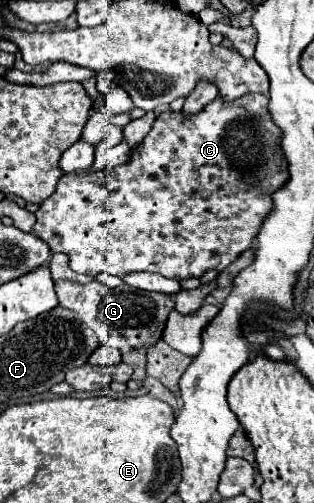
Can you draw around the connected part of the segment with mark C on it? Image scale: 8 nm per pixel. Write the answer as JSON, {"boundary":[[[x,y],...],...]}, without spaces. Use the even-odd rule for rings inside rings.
{"boundary":[[[246,94],[234,102],[222,102],[216,98],[202,112],[194,116],[182,116],[178,112],[164,112],[154,120],[154,126],[148,132],[148,136],[130,152],[130,160],[126,164],[116,166],[112,170],[100,170],[94,174],[86,174],[86,176],[64,174],[56,186],[56,192],[50,198],[46,198],[40,204],[38,212],[34,214],[36,216],[34,234],[40,236],[50,246],[52,252],[68,254],[70,268],[74,272],[82,272],[90,276],[98,276],[100,272],[108,272],[114,276],[126,276],[130,272],[156,272],[166,278],[186,280],[186,278],[200,278],[206,270],[222,272],[244,250],[252,248],[254,232],[258,232],[258,224],[262,216],[266,216],[266,212],[270,212],[272,208],[270,192],[274,192],[274,188],[280,188],[286,182],[286,176],[288,176],[286,160],[282,156],[282,150],[278,148],[278,138],[280,138],[280,132],[276,124],[272,122],[272,116],[268,112],[268,96],[264,94]]]}

